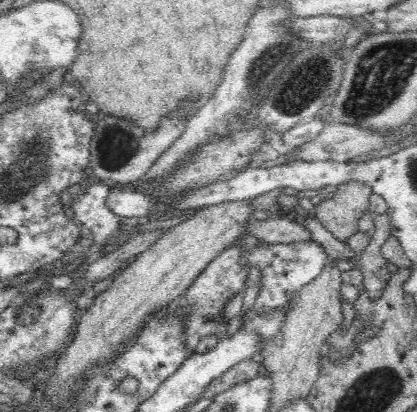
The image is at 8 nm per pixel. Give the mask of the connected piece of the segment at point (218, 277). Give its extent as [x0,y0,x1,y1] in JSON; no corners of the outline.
[177,243,249,358]

